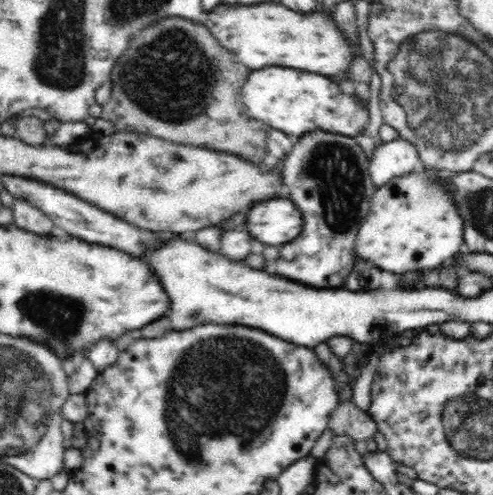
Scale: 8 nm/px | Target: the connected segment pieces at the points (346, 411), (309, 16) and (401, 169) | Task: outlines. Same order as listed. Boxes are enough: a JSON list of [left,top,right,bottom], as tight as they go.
[[329,400,379,441],[202,2,355,78],[369,138,425,188]]

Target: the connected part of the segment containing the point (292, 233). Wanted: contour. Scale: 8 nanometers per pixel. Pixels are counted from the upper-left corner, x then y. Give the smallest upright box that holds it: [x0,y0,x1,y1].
[246,200,303,246]

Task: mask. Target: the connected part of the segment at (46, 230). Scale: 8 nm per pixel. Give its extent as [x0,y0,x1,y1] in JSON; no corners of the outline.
[11,197,67,238]

